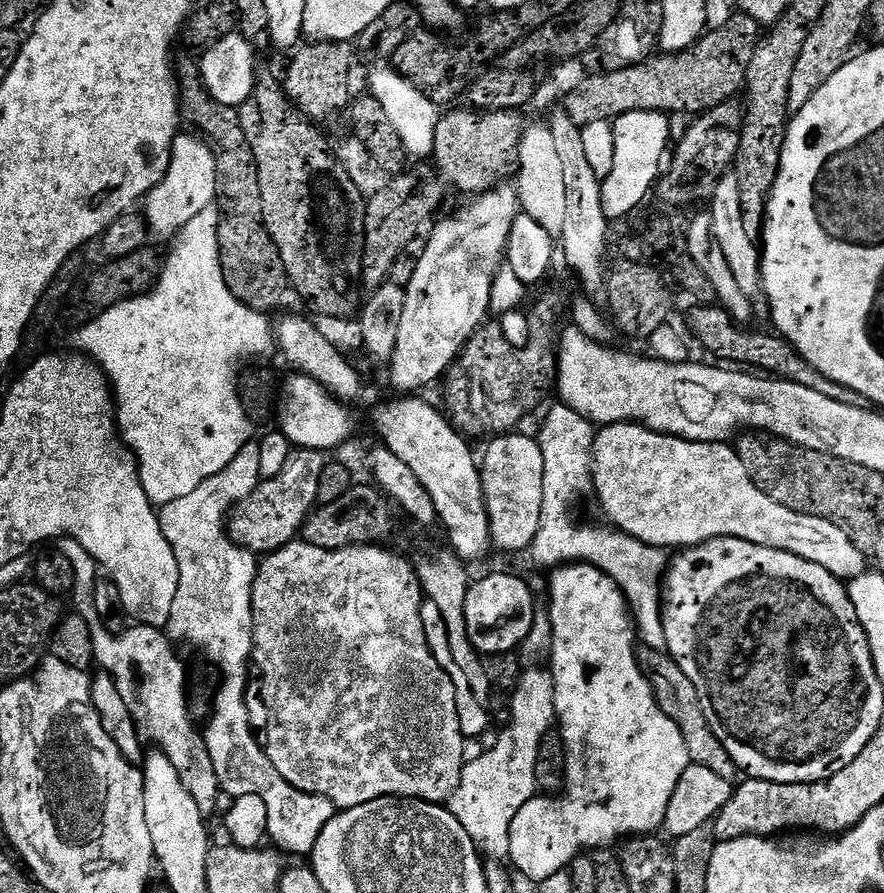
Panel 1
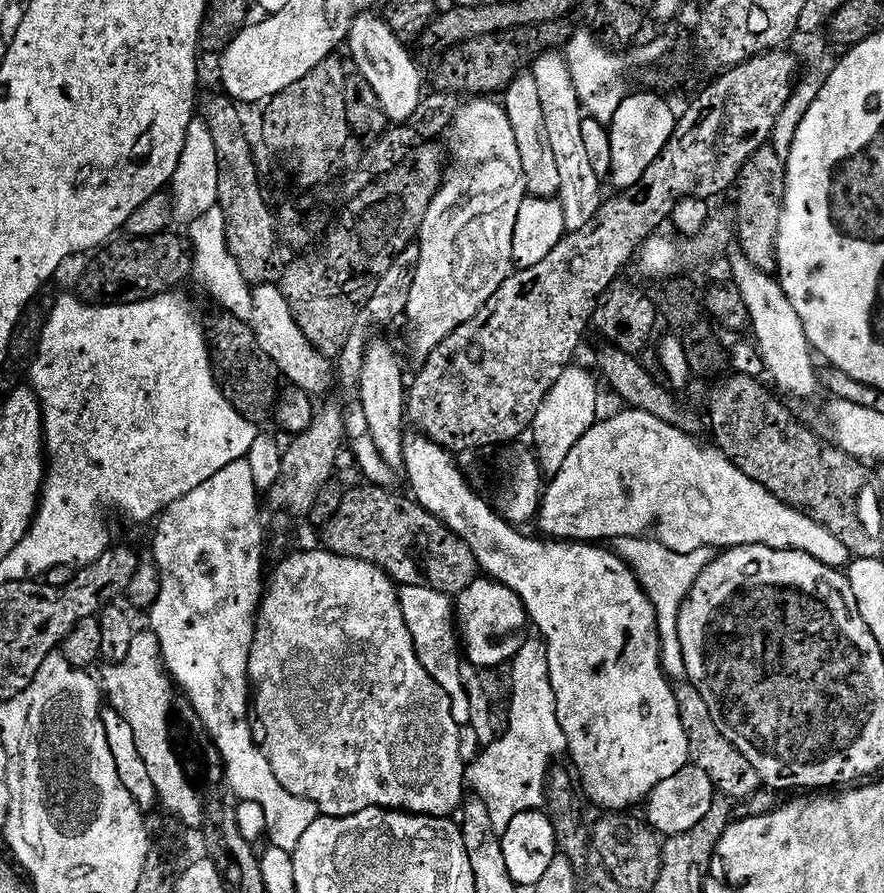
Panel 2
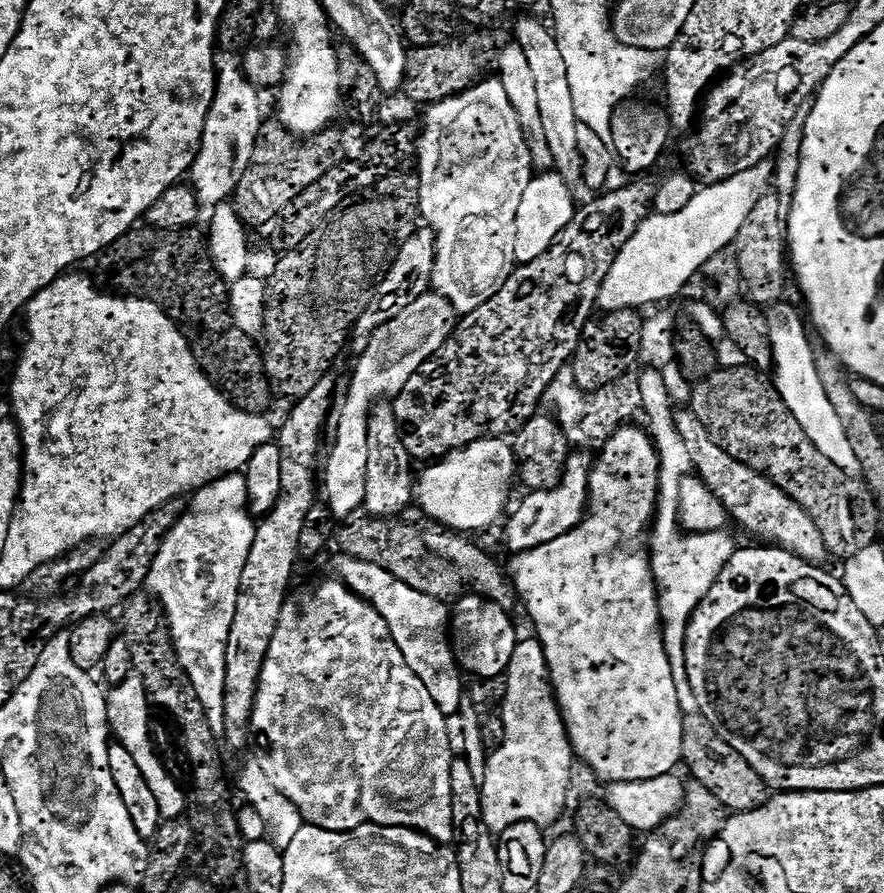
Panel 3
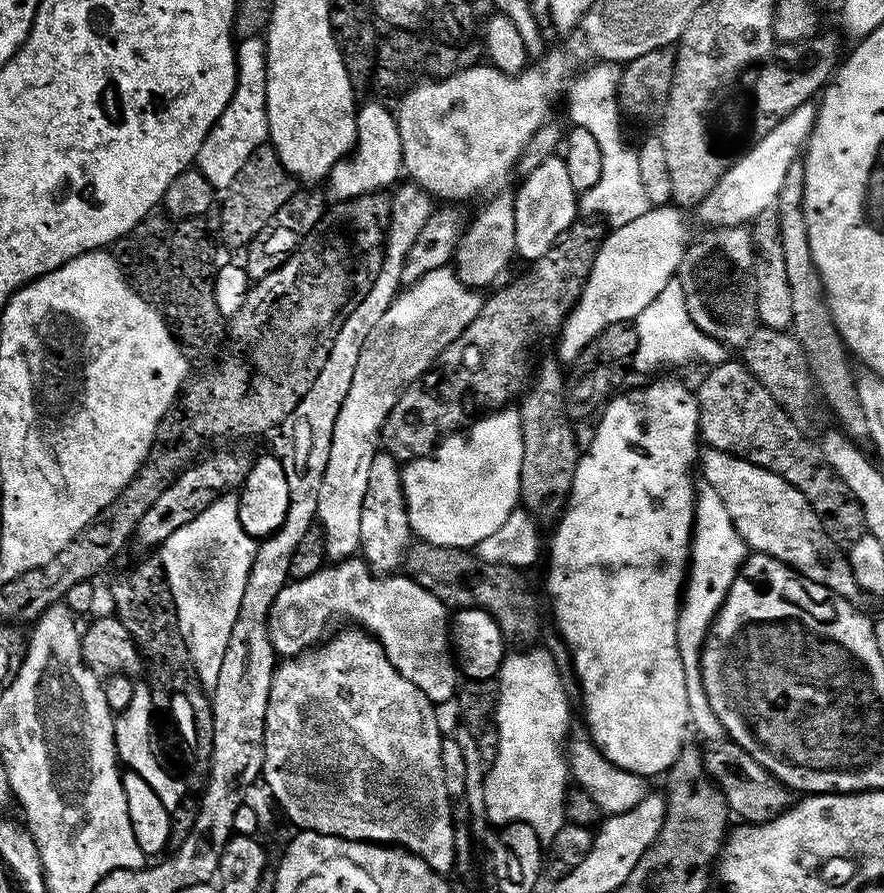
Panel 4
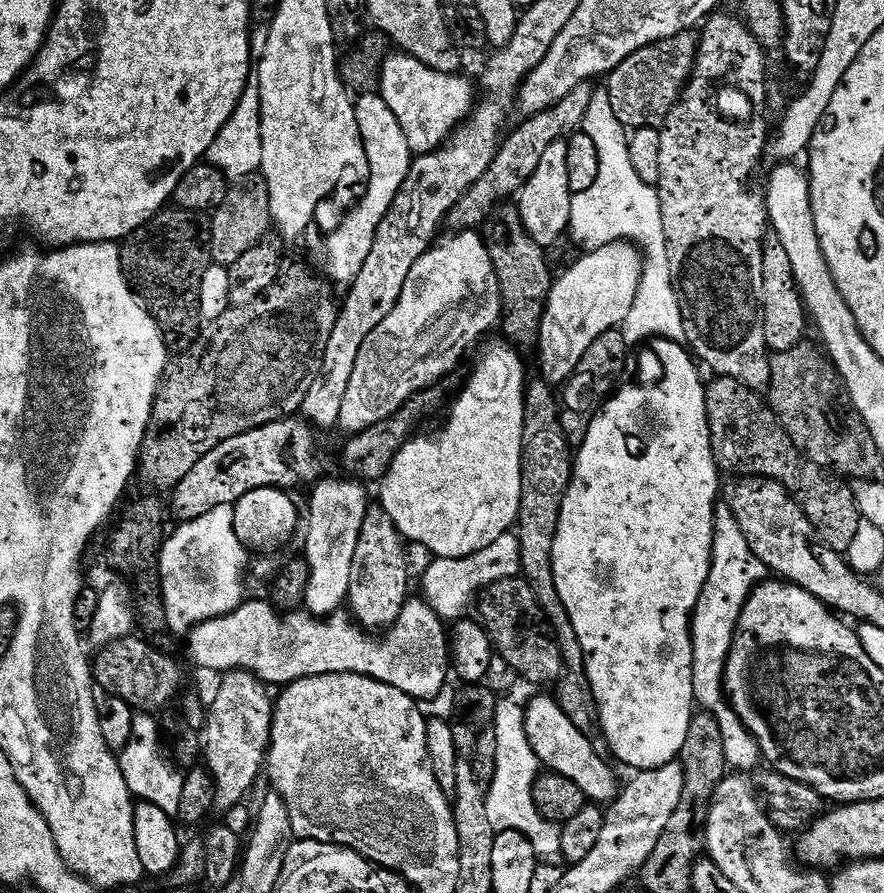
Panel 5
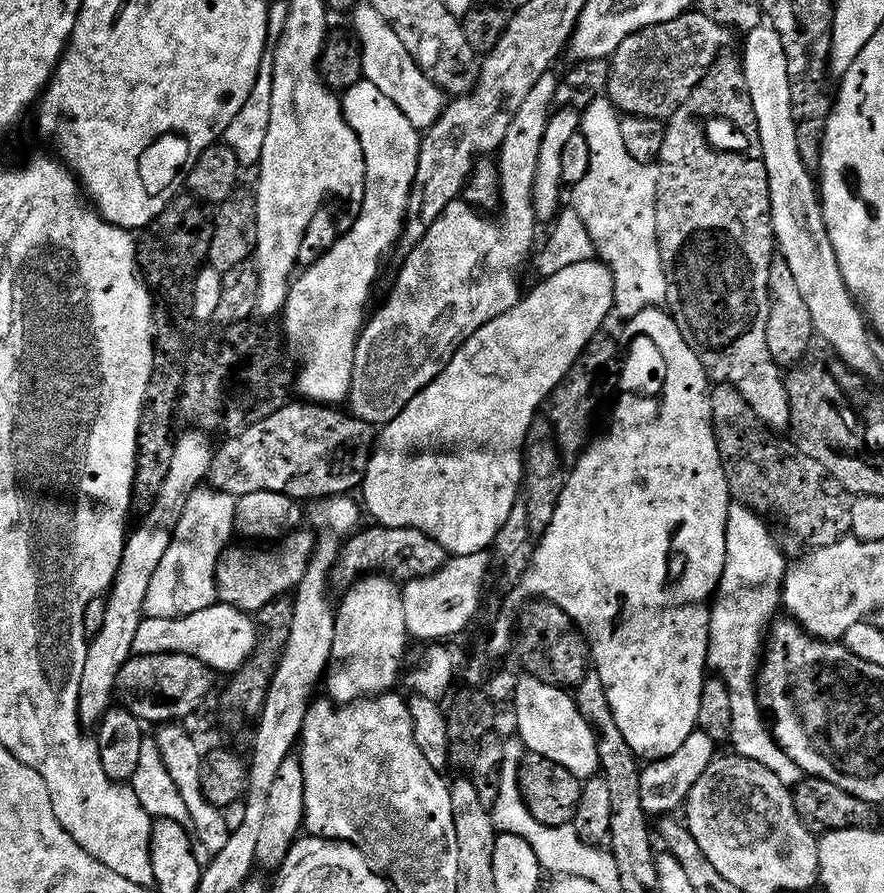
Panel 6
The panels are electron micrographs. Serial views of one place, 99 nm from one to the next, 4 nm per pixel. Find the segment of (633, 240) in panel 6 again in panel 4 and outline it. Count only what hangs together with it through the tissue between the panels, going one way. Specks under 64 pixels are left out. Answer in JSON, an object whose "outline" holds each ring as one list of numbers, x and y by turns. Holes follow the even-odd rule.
{"outline":[[603,62,593,65,592,68,586,71,580,78,579,76,571,83,569,87,566,101,568,100,568,110,570,112,570,118,572,124,575,127,589,130,590,134,597,139,599,146,602,147,602,177,600,177,598,186,594,189,583,193,580,200,580,210,583,215,588,214,590,218,596,218,592,216,600,216,604,218,613,229,621,228,622,226,629,224,630,222,637,221,638,218,642,218,650,212,653,208,646,188,642,182,642,174,640,174,639,153,633,149,629,150,627,144,624,142,624,134,622,132,622,111,620,103,618,101,619,85,621,84,621,78,623,69,617,64,605,64],[675,280,668,284,659,298,642,312,634,327,639,335,639,346,634,362,635,371,650,372,670,361,676,366,706,362,710,368,729,363,729,347,712,339,704,331,698,330,690,318,684,285,679,281]]}

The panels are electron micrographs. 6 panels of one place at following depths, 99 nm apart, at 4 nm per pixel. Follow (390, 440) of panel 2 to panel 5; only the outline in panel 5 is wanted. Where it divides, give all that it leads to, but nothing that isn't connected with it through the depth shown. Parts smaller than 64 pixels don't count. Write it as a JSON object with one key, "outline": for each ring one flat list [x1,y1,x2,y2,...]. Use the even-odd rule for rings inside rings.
{"outline":[[379,506,369,507,366,518,362,522,362,534,358,534,358,550,354,550,354,566,350,570,350,586,348,587,347,607,357,625,365,629,387,629,398,619,403,606,410,599,408,593,408,556,404,553,406,541,394,526,394,522]]}

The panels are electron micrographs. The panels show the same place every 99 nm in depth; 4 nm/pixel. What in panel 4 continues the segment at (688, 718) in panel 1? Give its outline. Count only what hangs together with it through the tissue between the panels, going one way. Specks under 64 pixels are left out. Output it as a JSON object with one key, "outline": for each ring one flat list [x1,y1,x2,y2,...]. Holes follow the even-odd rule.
{"outline":[[712,742,703,749,708,775,720,785,729,809,749,825,762,824,792,807,793,793,770,770,763,768,746,750,731,742]]}

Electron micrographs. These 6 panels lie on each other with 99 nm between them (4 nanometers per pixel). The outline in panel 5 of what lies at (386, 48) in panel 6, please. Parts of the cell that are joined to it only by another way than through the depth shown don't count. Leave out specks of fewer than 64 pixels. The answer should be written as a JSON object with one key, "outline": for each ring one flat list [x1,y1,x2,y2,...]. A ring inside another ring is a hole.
{"outline":[[392,54,385,60,384,69,380,71,378,94,384,99,386,106,394,110,394,118,398,118,398,126,402,126,402,134,406,134,406,142,412,153,435,152,437,148,443,147,449,137,472,115,474,111,472,84,462,77,460,74,435,72,407,54]]}

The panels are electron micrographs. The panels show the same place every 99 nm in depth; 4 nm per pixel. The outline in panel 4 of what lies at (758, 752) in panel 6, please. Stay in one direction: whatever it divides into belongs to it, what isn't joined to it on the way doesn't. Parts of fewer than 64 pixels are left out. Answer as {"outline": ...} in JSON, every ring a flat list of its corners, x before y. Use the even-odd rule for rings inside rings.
{"outline":[[701,479,698,484,698,511,694,533,694,551,690,561,690,571,682,597,682,607,678,618,678,650,682,650,682,670,686,670,686,695,690,698,690,720,705,736,705,741,720,742,726,733,718,714,710,706,706,696,706,686,702,678,702,654,712,633,712,623,722,610,738,574,744,569,744,562,750,555,747,542,738,534,726,502,718,498,714,486]]}

